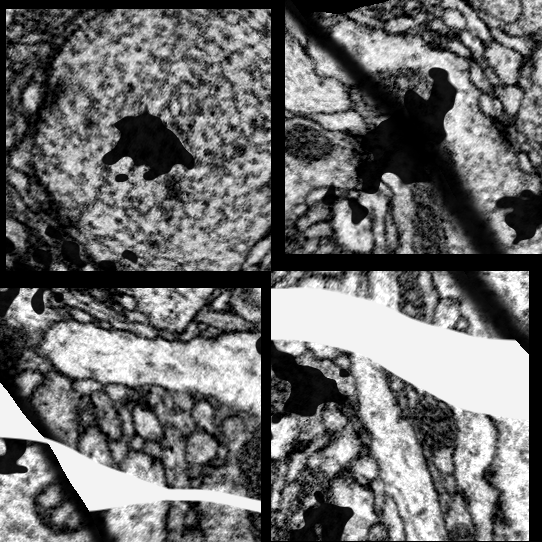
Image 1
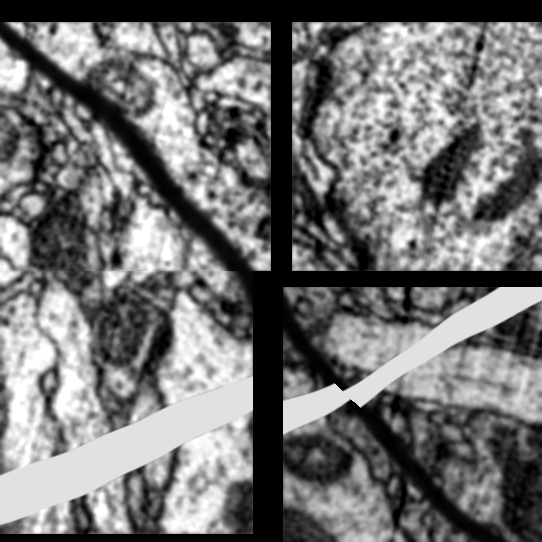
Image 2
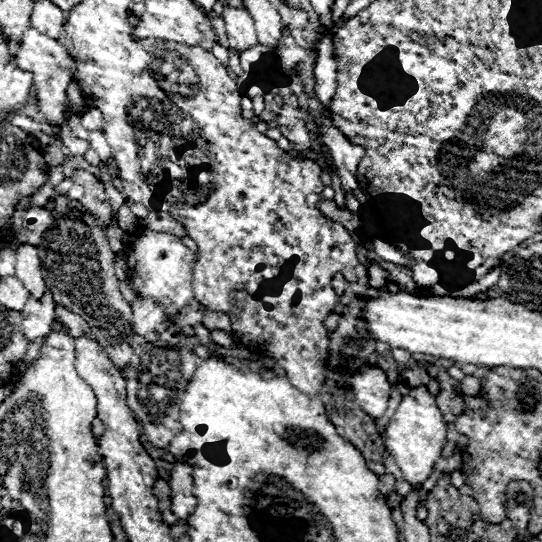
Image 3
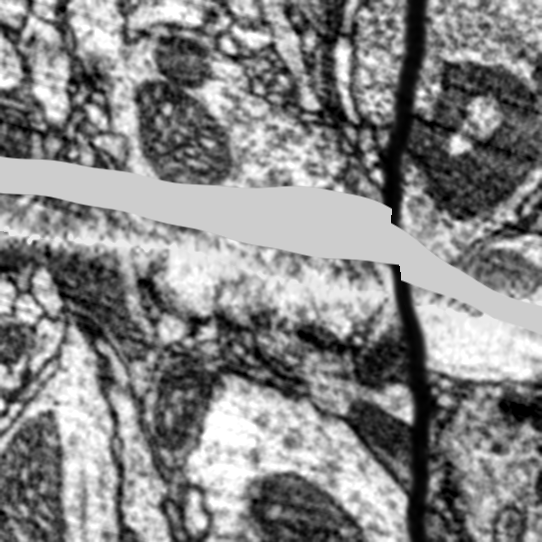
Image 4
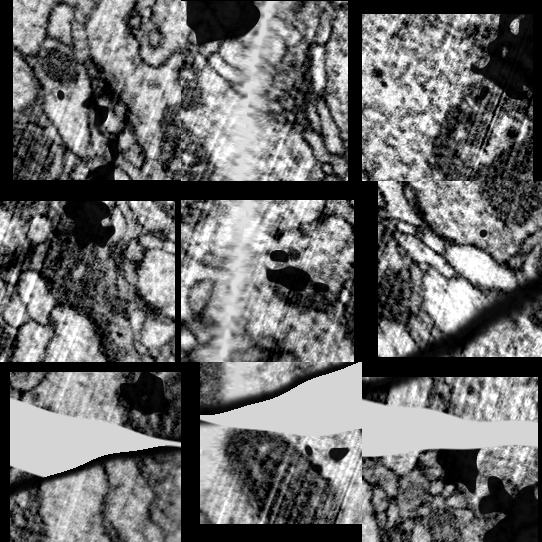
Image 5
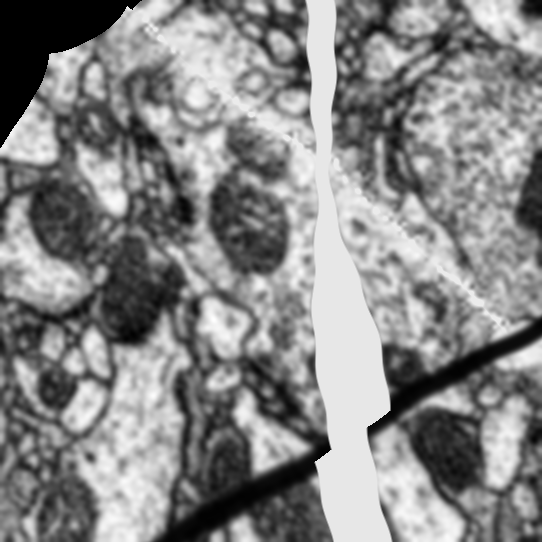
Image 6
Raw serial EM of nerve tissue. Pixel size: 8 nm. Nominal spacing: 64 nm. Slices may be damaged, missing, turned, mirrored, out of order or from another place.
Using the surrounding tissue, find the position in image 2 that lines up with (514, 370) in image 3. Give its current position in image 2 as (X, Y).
(491, 412)

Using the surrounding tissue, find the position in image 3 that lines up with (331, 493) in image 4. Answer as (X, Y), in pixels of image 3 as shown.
(300, 482)

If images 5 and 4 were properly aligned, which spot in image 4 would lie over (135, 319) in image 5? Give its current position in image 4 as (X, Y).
(155, 317)

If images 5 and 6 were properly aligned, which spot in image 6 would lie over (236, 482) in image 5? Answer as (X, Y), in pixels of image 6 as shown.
(257, 527)

